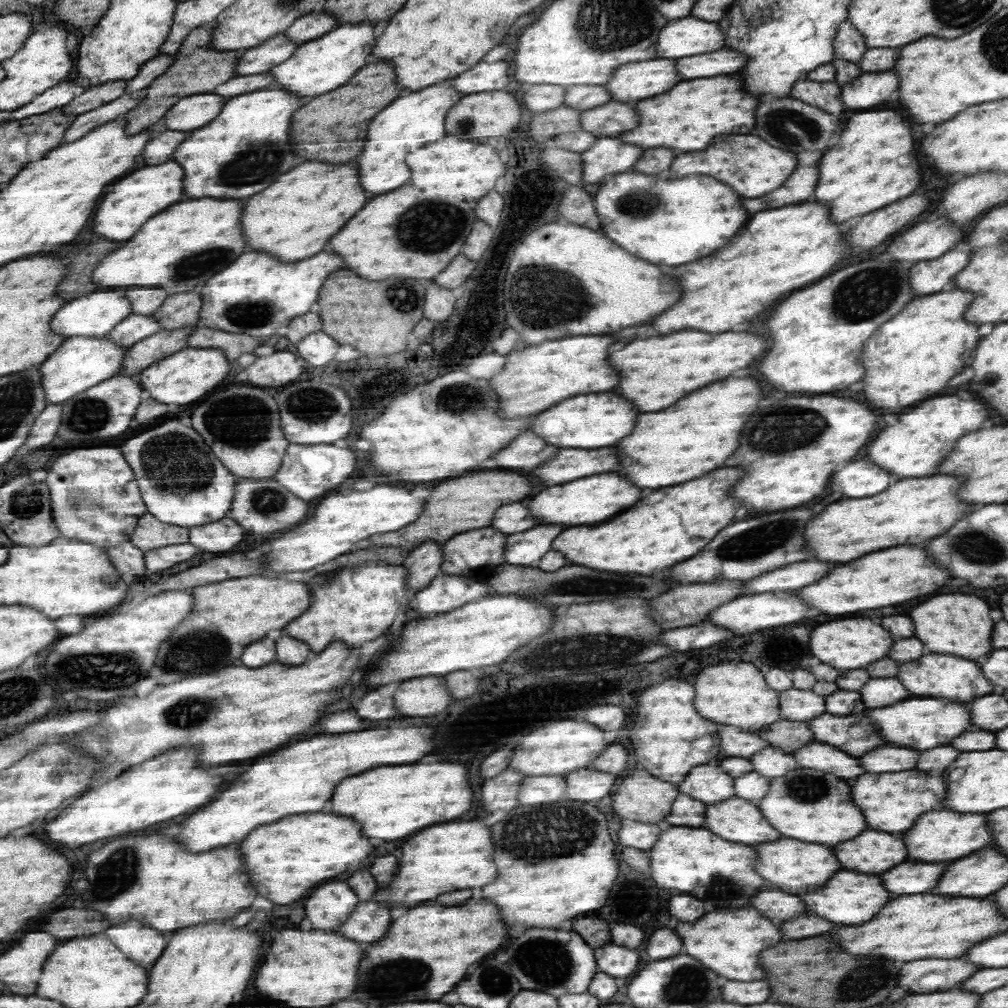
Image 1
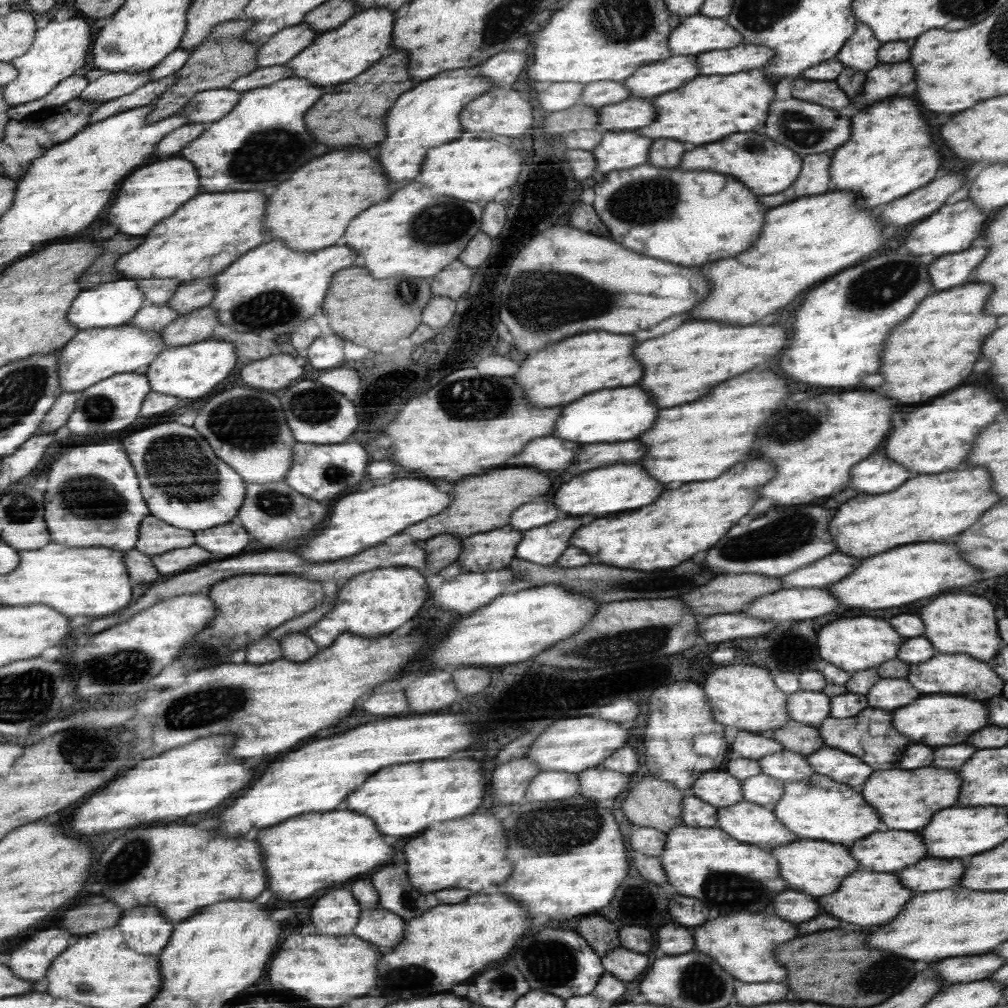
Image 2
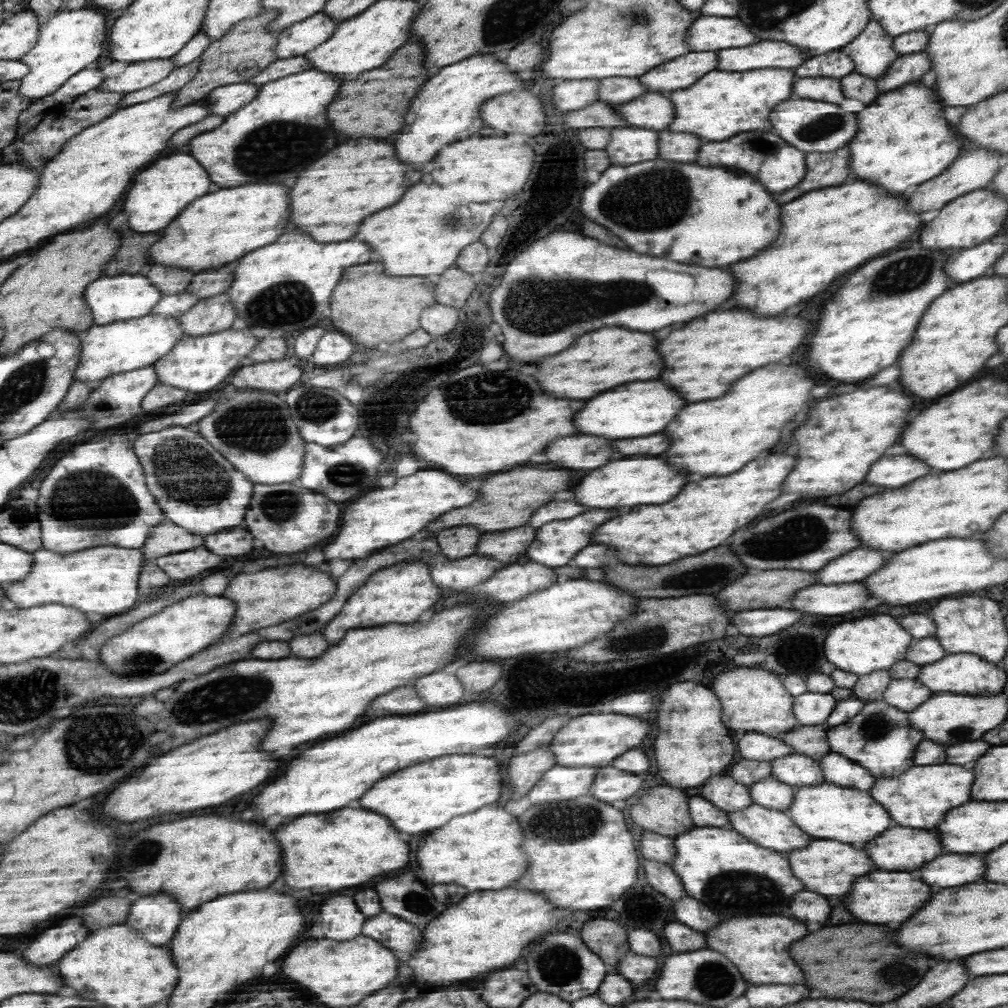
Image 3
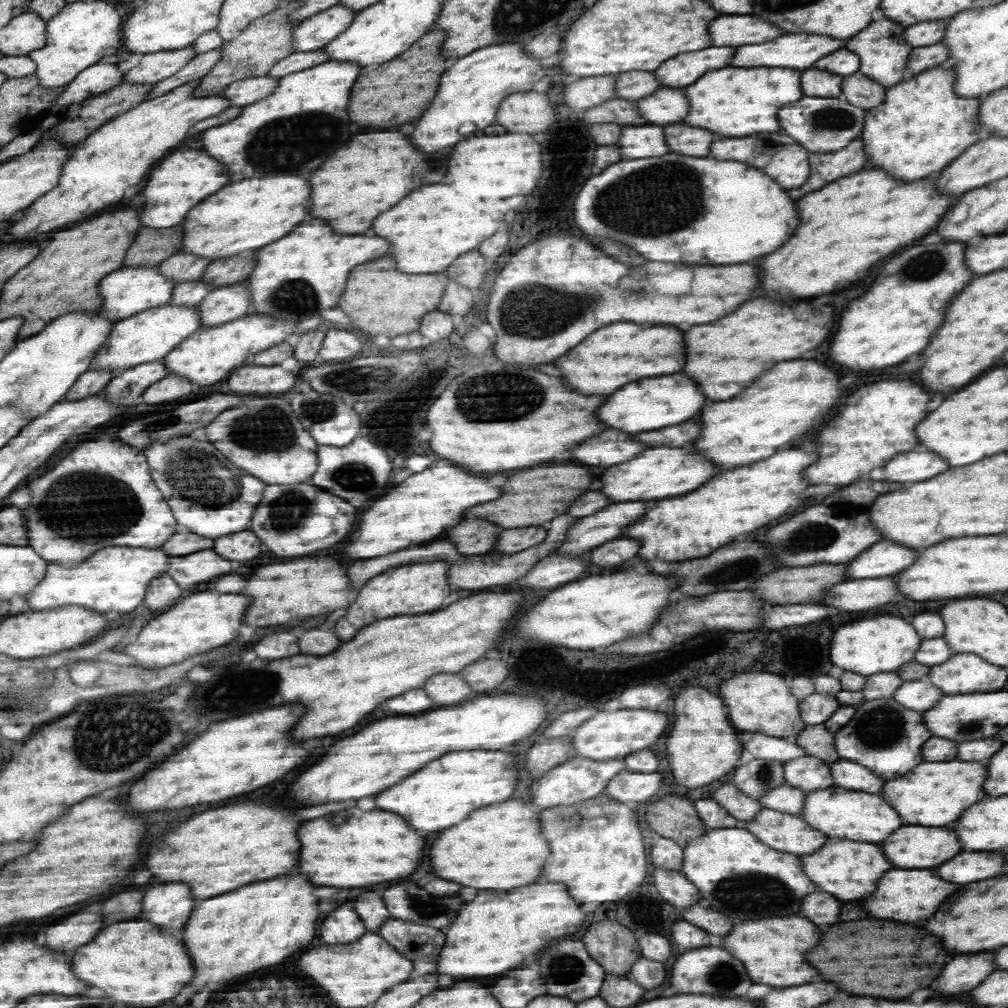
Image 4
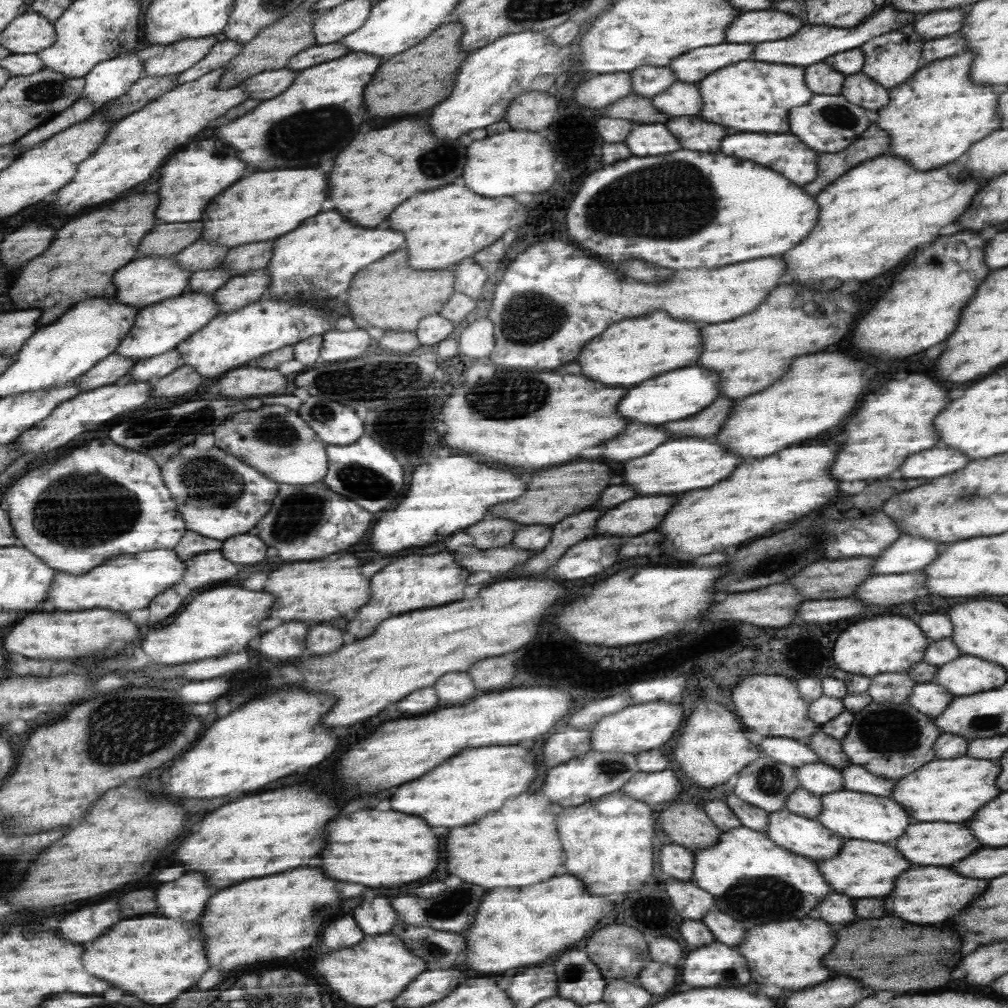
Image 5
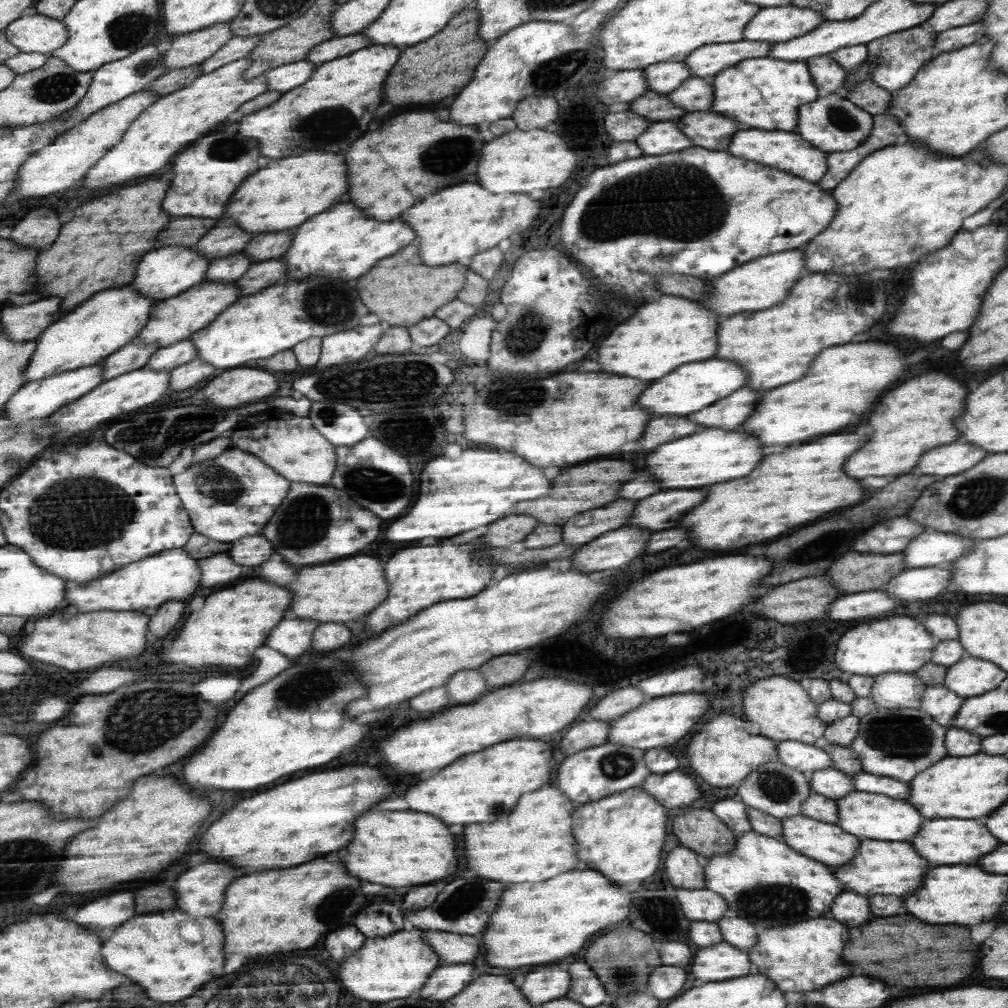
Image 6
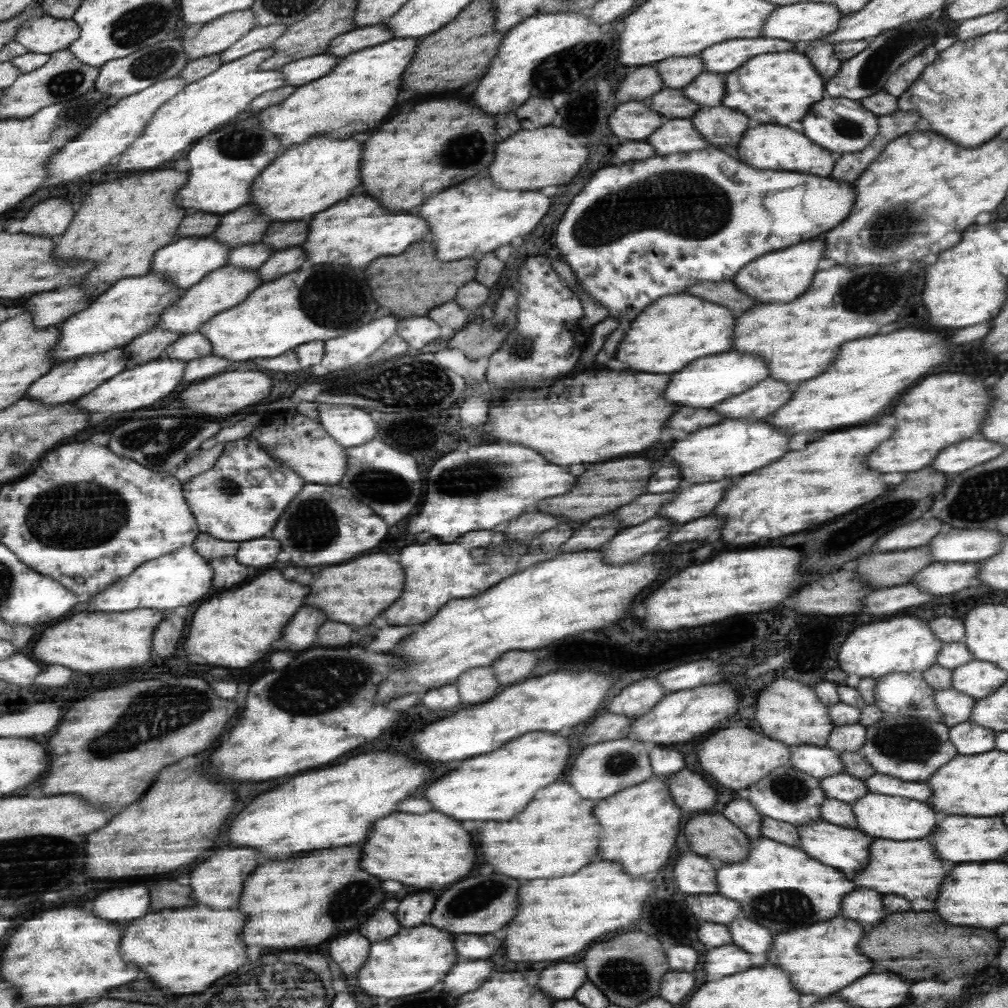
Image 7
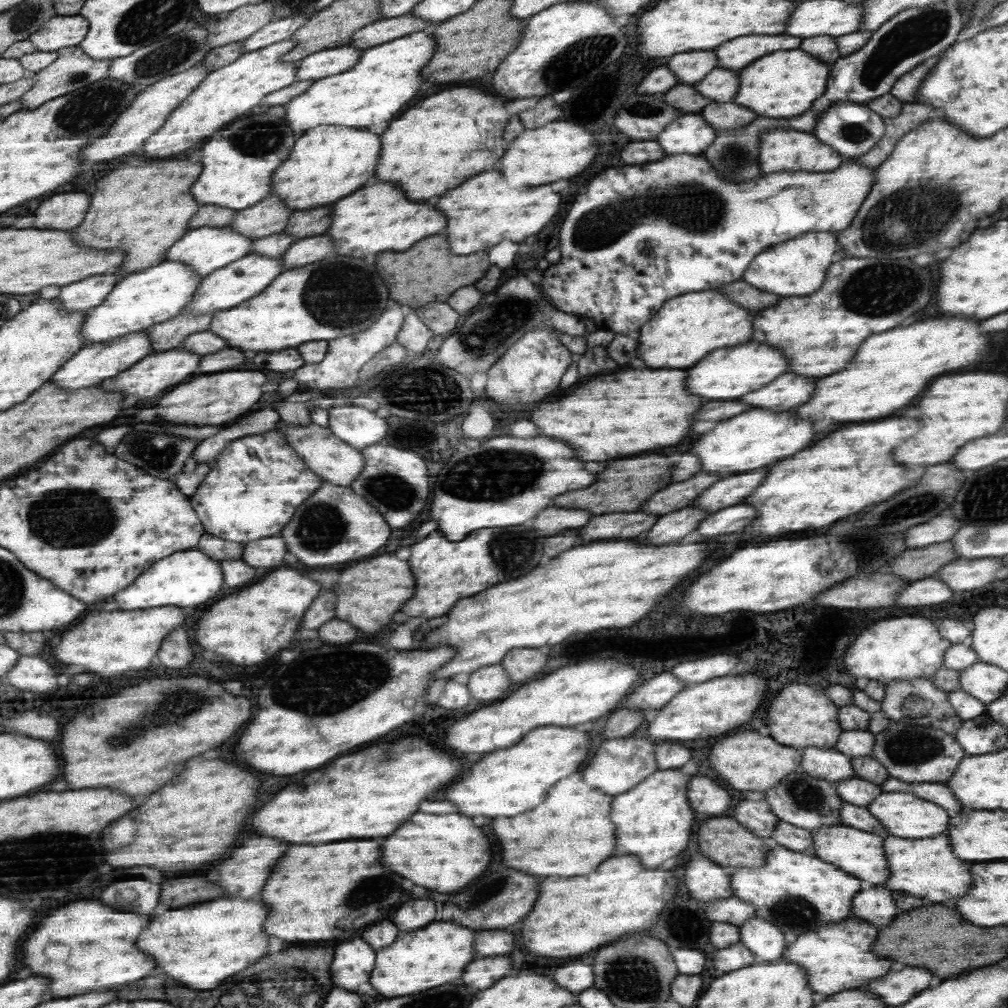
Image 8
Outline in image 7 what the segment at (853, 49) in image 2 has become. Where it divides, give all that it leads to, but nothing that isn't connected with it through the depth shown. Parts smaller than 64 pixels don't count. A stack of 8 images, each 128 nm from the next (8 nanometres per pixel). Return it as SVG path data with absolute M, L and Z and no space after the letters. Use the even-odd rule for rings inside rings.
M931 44L927 50L923 50L921 54L903 64L894 76L887 80L884 90L895 97L904 95L922 76L925 68L937 60L939 54L934 44Z

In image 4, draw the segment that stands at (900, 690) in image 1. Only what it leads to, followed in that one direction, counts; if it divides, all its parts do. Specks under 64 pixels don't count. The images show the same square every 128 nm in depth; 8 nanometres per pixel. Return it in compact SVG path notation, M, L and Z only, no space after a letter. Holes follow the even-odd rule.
M906 682L902 686L902 692L894 696L894 700L916 712L926 712L936 706L936 702L942 698L942 692L933 684L926 682Z

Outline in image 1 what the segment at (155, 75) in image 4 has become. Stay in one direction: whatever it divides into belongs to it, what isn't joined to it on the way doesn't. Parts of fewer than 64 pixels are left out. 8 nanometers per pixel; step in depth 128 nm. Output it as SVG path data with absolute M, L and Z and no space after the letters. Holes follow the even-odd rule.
M113 80L99 85L90 85L81 95L66 105L66 114L76 115L96 110L104 104L108 104L125 93L127 81Z

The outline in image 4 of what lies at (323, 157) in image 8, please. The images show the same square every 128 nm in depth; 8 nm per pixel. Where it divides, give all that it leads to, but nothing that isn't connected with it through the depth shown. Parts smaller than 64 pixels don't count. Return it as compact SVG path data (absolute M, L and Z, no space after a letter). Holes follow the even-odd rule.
M262 176L226 184L218 196L210 196L206 204L194 208L194 216L186 220L181 250L208 257L211 262L229 256L248 254L289 235L306 216L310 206L310 184L302 176Z

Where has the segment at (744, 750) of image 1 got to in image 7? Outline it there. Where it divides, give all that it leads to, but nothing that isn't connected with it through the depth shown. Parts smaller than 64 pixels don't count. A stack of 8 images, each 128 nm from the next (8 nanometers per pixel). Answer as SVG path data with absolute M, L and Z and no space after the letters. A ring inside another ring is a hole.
M801 744L789 746L791 762L789 766L806 772L814 778L826 778L844 773L844 763L838 751L826 747Z

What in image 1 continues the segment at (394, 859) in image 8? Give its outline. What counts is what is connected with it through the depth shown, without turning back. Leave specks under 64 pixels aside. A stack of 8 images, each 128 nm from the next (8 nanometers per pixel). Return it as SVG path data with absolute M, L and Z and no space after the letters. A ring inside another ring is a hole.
M324 812L310 816L288 816L286 820L278 820L278 824L256 828L240 844L240 848L246 852L246 860L250 860L250 872L254 872L258 892L276 904L296 902L296 898L306 894L306 890L334 880L352 866L360 868L374 852L374 846L362 834L356 820Z

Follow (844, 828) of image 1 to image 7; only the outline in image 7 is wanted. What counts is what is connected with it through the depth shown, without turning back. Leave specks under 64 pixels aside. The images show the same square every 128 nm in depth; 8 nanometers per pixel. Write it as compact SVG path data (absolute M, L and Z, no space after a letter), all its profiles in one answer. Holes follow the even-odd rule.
M870 792L866 798L852 802L852 810L856 815L858 828L862 832L870 832L870 836L890 838L890 840L920 840L930 836L936 830L938 814L924 802L908 800L902 796L886 796Z

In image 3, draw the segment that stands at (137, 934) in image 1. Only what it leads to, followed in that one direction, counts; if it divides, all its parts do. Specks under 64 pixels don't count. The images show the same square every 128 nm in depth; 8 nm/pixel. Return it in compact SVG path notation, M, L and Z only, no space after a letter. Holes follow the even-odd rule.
M168 894L142 896L138 898L128 916L128 924L134 924L146 940L154 940L154 944L168 944L172 940L182 918L180 904Z

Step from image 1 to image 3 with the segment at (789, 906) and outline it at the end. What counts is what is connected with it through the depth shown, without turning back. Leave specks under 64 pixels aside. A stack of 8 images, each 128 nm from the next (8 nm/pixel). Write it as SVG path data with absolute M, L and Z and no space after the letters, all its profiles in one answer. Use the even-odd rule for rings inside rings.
M798 892L798 900L792 900L790 906L794 906L794 918L806 920L807 925L821 927L830 916L830 902L816 894L816 892Z

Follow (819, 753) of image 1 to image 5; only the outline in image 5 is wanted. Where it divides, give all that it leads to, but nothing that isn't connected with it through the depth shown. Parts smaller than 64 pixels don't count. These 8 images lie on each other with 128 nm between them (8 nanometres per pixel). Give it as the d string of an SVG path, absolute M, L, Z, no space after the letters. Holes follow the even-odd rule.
M851 762L841 771L846 790L876 794L876 796L890 796L892 794L894 780L886 780L884 777L872 774L862 765Z

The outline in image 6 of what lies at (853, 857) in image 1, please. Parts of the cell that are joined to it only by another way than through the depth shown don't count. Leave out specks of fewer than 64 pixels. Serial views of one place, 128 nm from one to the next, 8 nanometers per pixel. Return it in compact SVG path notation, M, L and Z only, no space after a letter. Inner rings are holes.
M926 820L926 828L922 828L922 836L914 840L918 848L922 848L922 856L930 860L930 864L976 864L988 852L994 852L1000 844L982 820Z

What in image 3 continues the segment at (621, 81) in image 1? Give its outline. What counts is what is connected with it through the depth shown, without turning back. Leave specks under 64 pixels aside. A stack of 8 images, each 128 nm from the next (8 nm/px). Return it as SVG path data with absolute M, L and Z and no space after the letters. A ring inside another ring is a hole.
M690 52L690 56L680 56L678 60L662 64L662 68L654 68L654 72L646 72L646 76L640 80L646 84L646 88L656 92L682 90L690 88L690 84L710 70L716 70L716 64L716 52Z

